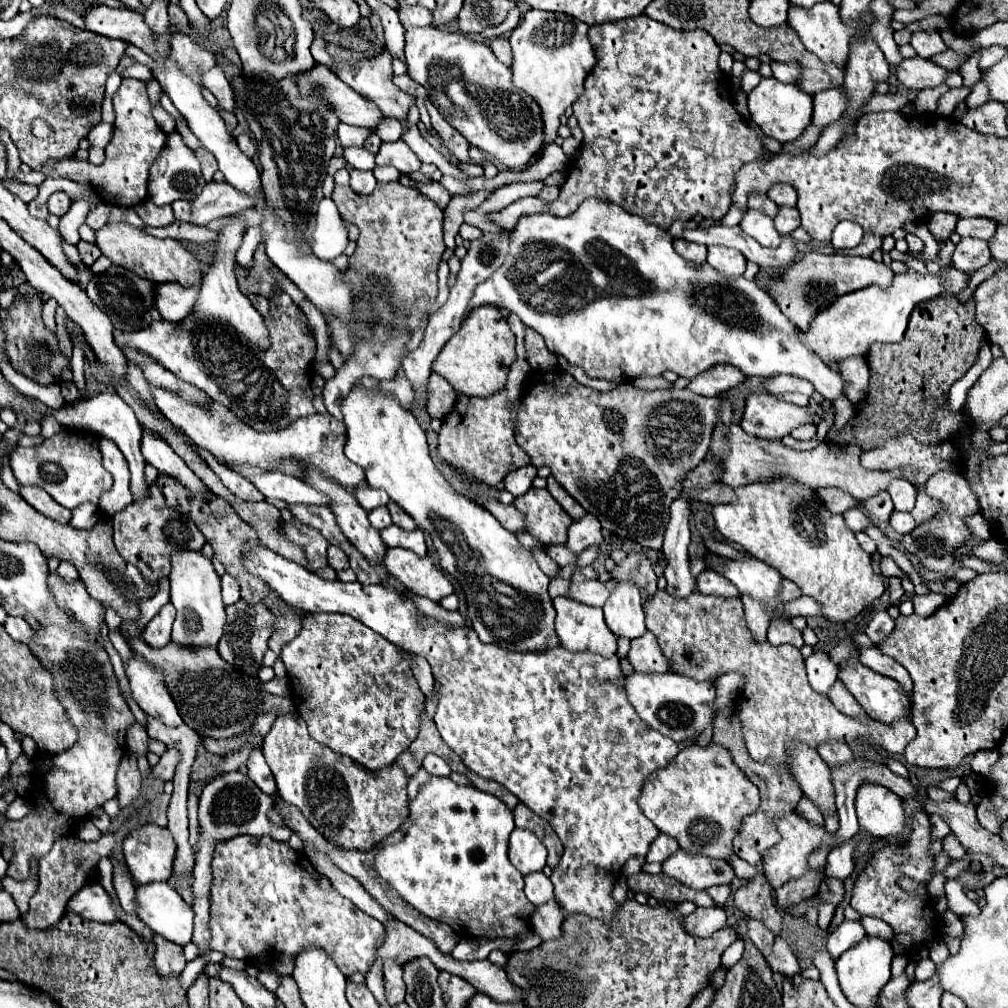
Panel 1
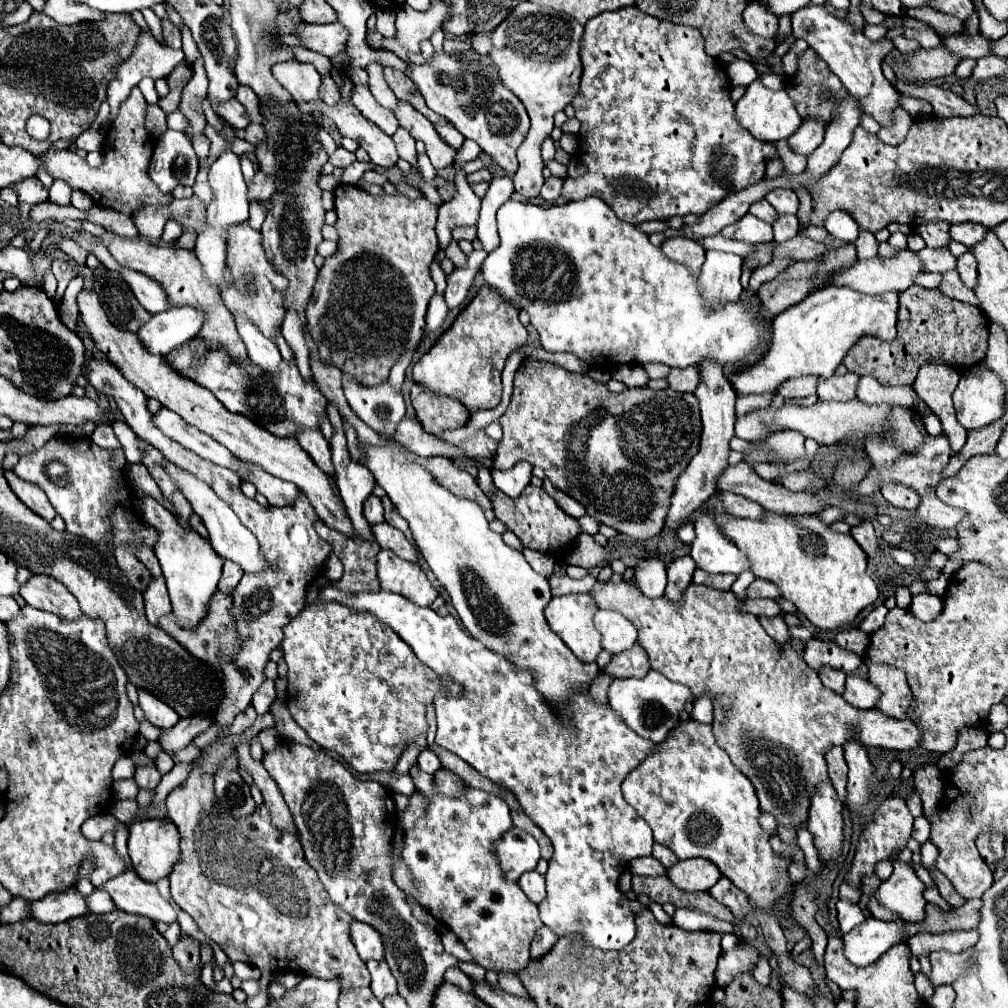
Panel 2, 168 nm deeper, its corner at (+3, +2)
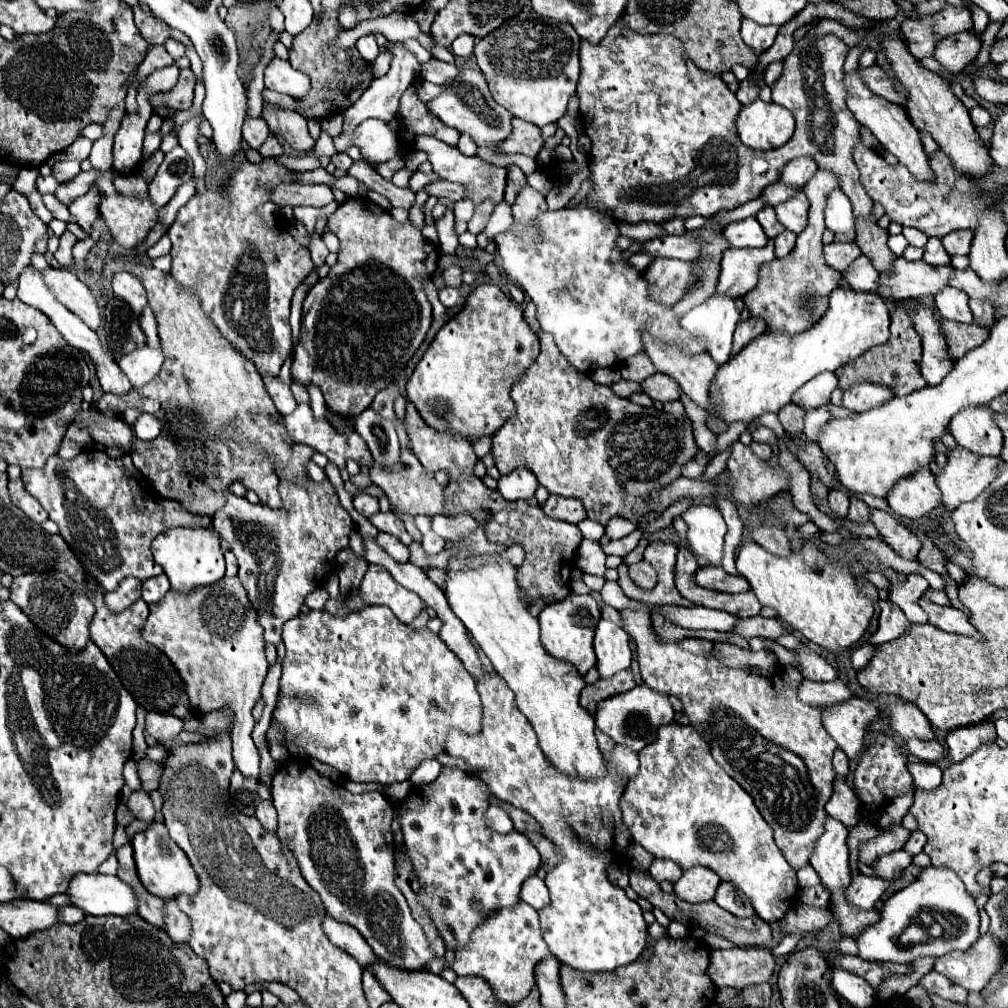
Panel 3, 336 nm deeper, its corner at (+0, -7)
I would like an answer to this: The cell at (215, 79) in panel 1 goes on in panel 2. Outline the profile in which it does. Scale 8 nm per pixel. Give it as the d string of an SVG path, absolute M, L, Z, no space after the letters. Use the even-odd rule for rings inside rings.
M231 98L231 100L225 100L225 102L217 102L215 104L215 112L225 120L229 122L233 128L245 128L249 126L249 116L245 112L245 108L239 104L239 100Z

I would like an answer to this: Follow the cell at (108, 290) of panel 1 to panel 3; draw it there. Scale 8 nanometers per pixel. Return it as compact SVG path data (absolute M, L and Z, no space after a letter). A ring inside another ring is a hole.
M112 297L104 309L104 331L106 331L106 347L112 357L126 355L142 345L146 345L146 337L140 329L138 315L118 297Z

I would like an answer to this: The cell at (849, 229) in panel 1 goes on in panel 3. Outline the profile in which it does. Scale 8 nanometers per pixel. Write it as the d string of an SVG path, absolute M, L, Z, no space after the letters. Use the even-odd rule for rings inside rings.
M832 189L828 193L824 221L826 221L826 227L830 231L834 231L836 235L844 235L848 231L854 231L852 205L850 205L850 199L840 189Z

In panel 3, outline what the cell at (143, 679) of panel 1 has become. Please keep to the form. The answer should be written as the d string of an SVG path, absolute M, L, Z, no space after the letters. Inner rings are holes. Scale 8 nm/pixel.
M162 713L146 715L146 733L152 735L158 743L174 739L180 731L182 731L182 721L178 717L170 717Z

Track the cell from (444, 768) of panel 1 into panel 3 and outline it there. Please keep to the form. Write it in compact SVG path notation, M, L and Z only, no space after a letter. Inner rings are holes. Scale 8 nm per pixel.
M434 759L434 761L424 761L424 763L420 763L416 769L414 769L414 773L410 775L410 783L414 785L414 787L420 787L420 785L426 785L426 783L432 783L438 775L440 775L440 771L442 771L442 765Z

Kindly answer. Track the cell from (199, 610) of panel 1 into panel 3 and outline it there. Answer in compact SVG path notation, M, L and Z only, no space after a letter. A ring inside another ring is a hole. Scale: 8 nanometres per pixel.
M176 527L164 531L160 537L152 541L152 555L154 561L164 569L170 585L176 591L202 587L214 583L224 577L224 553L220 547L220 539L212 529L190 529L190 527Z

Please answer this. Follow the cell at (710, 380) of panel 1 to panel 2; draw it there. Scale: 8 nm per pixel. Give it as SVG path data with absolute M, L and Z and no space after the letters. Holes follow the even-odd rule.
M689 366L685 370L671 370L671 374L667 376L669 386L677 392L693 392L699 386L699 378L701 372L697 366Z

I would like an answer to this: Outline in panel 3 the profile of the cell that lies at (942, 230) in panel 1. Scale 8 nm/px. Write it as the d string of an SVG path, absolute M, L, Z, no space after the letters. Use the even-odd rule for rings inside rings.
M930 237L928 239L922 259L926 263L930 263L930 265L948 265L950 263L950 255L944 251L944 247L942 247L938 237Z

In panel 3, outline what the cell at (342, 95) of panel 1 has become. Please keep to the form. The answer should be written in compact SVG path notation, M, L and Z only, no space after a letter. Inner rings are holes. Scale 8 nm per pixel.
M274 57L268 63L268 67L264 71L264 83L268 89L278 91L278 93L286 93L296 99L300 99L310 89L308 75L296 71L288 61L284 61L280 57Z

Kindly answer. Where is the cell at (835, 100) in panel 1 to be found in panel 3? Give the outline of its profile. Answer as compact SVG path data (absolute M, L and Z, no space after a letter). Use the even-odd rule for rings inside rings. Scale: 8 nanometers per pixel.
M798 157L798 159L792 159L784 167L780 181L792 189L802 189L816 175L816 171L818 171L818 167L816 167L816 163L812 163L812 159Z

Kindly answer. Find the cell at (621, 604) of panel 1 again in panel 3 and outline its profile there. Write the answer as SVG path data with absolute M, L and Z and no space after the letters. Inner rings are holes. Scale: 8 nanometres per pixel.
M600 619L594 635L594 653L598 659L596 669L602 679L628 669L632 661L628 633L610 619Z

